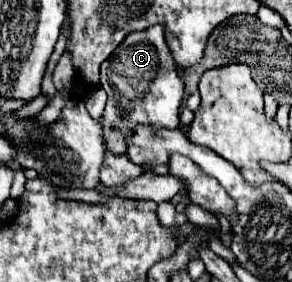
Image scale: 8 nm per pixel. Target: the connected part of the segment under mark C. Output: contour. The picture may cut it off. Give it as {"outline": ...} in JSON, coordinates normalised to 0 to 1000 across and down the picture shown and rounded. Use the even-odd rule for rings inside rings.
{"outline":[[[551,92],[455,113],[442,135],[428,135],[428,149],[414,149],[380,206],[346,227],[346,312],[366,326],[366,369],[339,440],[353,454],[353,504],[380,546],[428,546],[428,489],[455,475],[476,440],[524,454],[613,447],[627,291],[613,277],[592,199],[565,163]]]}

